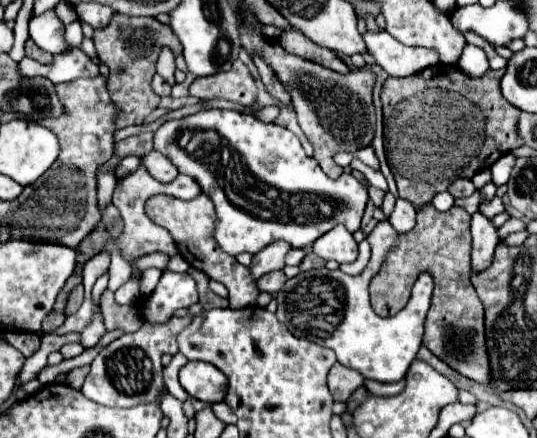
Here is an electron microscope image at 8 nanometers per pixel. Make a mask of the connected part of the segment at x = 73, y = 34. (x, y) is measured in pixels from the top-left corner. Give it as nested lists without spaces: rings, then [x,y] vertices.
[[[72,22],[64,28],[64,40],[68,40],[68,46],[74,48],[74,46],[80,46],[82,42],[82,28],[80,28],[80,22]]]

